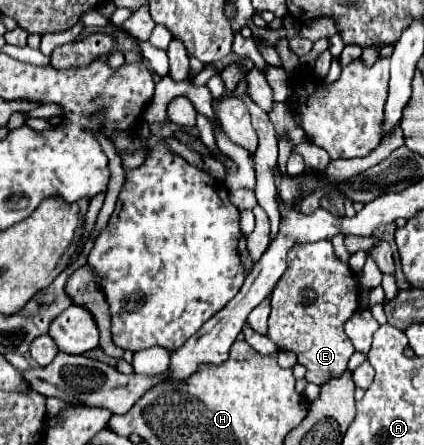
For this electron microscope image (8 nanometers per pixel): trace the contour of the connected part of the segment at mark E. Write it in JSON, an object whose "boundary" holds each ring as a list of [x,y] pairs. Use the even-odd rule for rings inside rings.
{"boundary":[[[332,242],[296,246],[288,252],[288,268],[272,292],[272,312],[268,318],[268,338],[280,350],[292,350],[306,368],[306,380],[318,386],[346,370],[354,346],[344,334],[344,322],[360,308],[358,276],[348,264],[336,258]]]}

